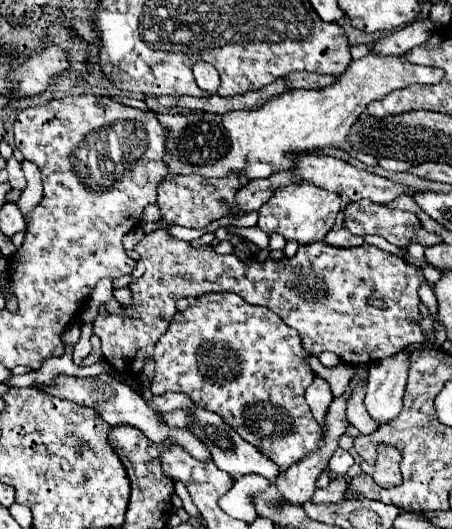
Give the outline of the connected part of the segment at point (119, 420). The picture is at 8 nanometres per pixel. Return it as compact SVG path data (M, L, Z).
M97 375L97 377L87 377L87 379L59 377L53 385L43 385L39 389L97 411L109 425L133 425L133 427L141 429L145 433L145 437L153 443L175 441L175 443L183 445L187 449L187 453L191 453L195 459L203 459L203 461L211 459L207 447L189 429L175 429L175 427L169 427L163 421L159 421L159 415L151 407L147 407L147 403L141 399L141 395L137 391L113 375Z

